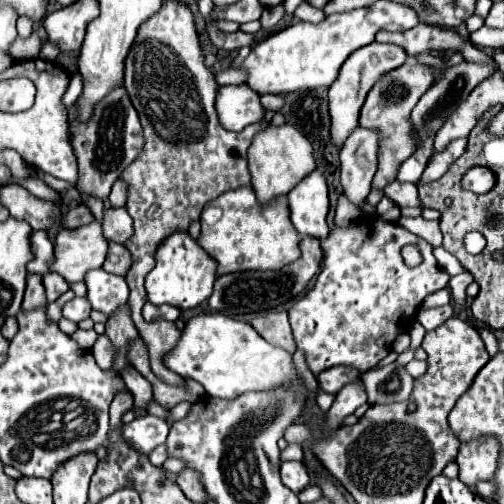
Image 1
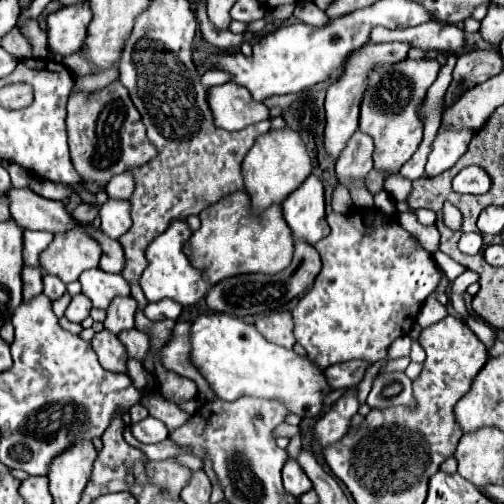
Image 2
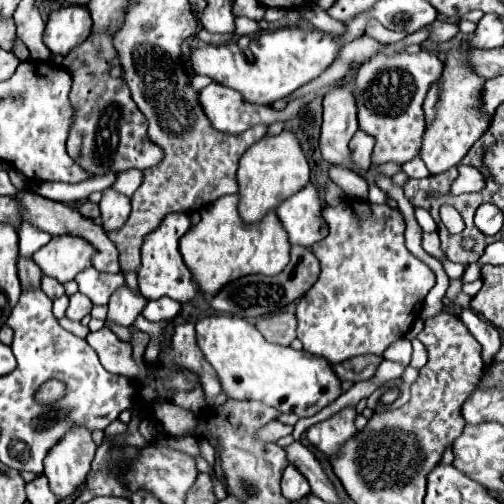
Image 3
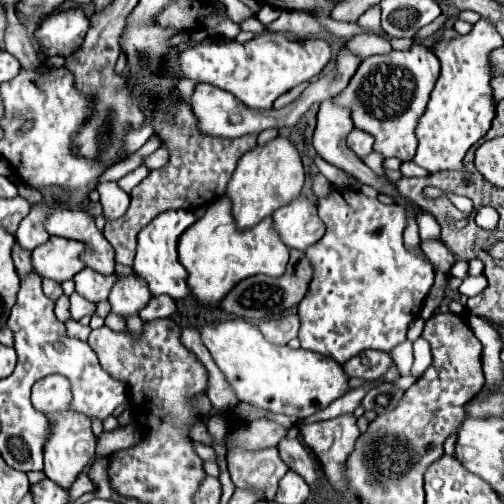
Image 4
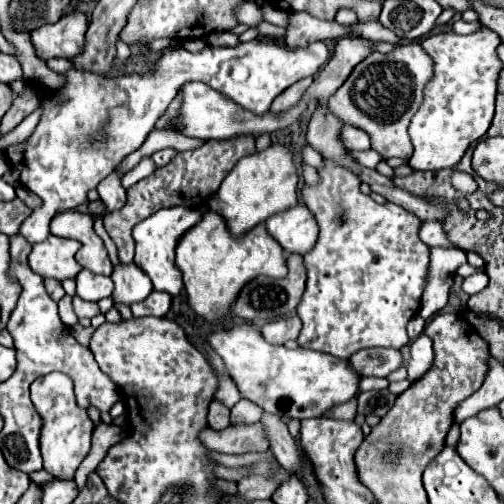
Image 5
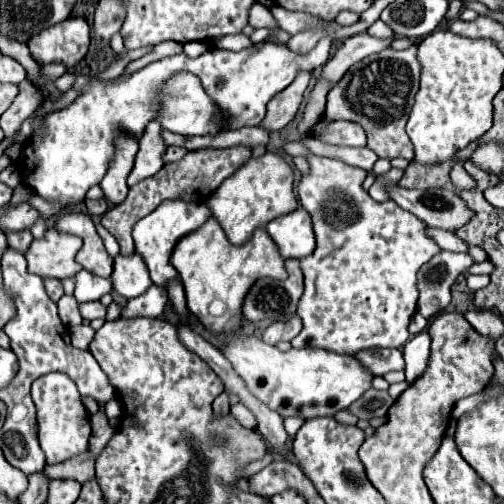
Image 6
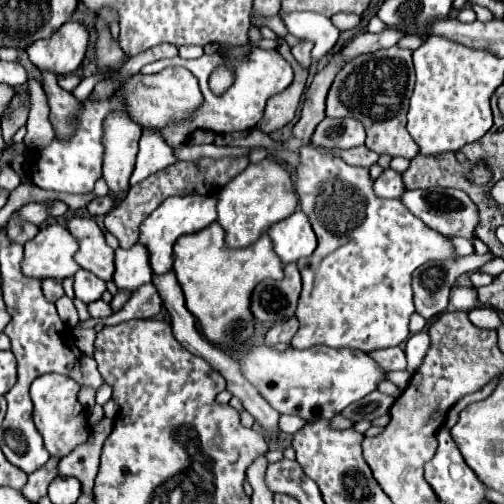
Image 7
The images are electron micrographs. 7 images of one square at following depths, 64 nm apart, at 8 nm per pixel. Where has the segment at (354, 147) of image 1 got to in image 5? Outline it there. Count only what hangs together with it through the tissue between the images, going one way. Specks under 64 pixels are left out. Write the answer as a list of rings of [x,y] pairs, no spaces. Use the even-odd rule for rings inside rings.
[[[344,126],[342,140],[348,150],[370,150],[370,136],[354,126]]]

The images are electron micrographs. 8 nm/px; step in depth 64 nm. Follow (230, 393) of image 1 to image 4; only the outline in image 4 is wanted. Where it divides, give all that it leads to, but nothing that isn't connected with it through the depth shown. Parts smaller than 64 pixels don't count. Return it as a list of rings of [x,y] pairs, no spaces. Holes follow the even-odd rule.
[[[244,318],[204,324],[200,336],[240,402],[252,402],[274,414],[288,414],[304,420],[350,390],[348,376],[344,376],[336,360],[302,348],[292,350],[290,346],[276,346]]]

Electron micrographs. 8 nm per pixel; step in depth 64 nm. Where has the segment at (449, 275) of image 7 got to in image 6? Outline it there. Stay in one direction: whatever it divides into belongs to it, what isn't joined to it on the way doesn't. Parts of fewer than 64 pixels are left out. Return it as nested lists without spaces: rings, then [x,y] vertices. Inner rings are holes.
[[[448,250],[438,252],[428,264],[424,264],[418,276],[418,312],[424,318],[432,318],[434,314],[442,312],[450,304],[450,288],[454,280],[472,264],[474,262],[468,254]]]

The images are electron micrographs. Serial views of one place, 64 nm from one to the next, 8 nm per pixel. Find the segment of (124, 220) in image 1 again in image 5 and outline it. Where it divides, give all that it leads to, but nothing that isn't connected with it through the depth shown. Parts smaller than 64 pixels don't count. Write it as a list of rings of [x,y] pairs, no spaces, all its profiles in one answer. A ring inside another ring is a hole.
[[[116,172],[108,174],[108,176],[98,184],[96,190],[98,190],[98,194],[100,194],[100,200],[102,200],[104,206],[106,206],[106,212],[114,212],[114,210],[124,208],[124,204],[126,204],[126,190],[122,188],[120,176],[116,176]]]

